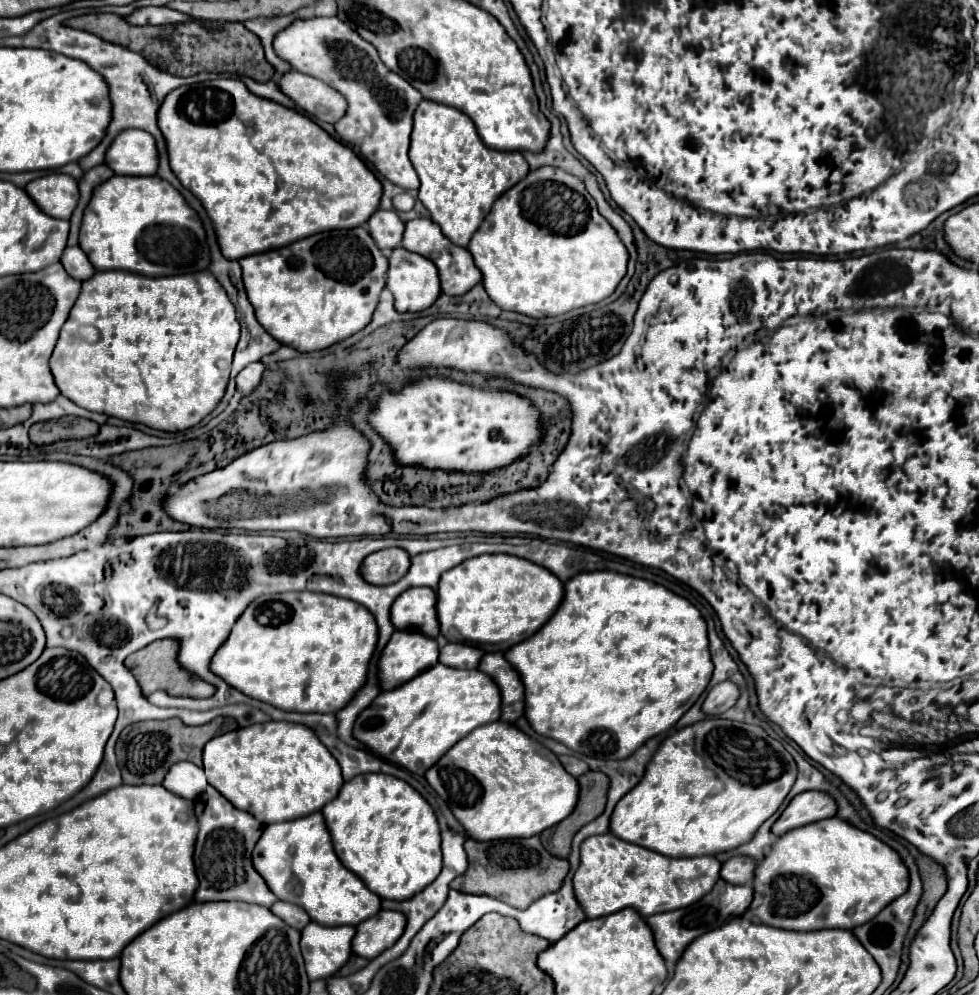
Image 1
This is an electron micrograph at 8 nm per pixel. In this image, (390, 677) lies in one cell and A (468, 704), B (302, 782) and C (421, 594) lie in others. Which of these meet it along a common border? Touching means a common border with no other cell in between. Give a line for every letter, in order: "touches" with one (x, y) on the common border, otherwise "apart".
A: touches (411, 678)
B: apart
C: touches (417, 631)

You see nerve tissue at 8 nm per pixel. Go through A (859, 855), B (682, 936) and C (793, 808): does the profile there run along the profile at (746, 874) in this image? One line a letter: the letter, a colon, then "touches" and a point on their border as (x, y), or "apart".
A: touches (753, 874)
B: touches (734, 883)
C: apart

